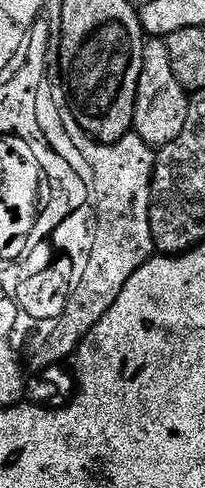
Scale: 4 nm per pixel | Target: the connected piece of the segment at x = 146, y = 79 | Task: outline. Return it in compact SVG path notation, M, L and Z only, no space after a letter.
M150 39L143 50L143 70L139 74L135 98L133 132L154 150L166 148L175 142L175 138L179 138L179 134L183 134L183 126L187 126L189 101L185 88L179 86L179 81L171 70L171 58L167 55L164 39Z

